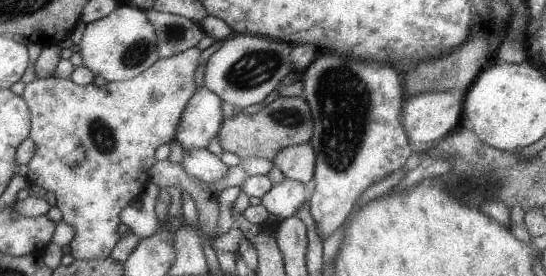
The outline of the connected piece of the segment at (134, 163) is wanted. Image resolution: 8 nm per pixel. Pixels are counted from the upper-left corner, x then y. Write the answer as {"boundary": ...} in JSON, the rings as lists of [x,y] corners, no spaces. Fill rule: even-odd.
{"boundary":[[[194,46],[193,48],[187,49],[178,55],[173,55],[170,57],[159,58],[154,65],[151,65],[146,69],[146,71],[141,71],[140,75],[136,75],[128,81],[121,82],[108,82],[106,85],[98,87],[94,84],[88,84],[85,86],[76,85],[70,78],[60,79],[52,74],[50,77],[45,77],[40,79],[36,76],[34,81],[25,85],[22,97],[26,100],[26,103],[29,104],[30,111],[32,112],[32,130],[30,131],[29,137],[34,140],[36,151],[34,157],[27,163],[28,164],[28,173],[25,176],[28,179],[29,185],[38,185],[46,191],[52,191],[54,193],[57,202],[56,206],[62,212],[63,220],[72,225],[76,229],[76,235],[74,239],[69,243],[71,251],[70,254],[74,257],[75,260],[91,260],[91,259],[106,259],[110,257],[114,246],[122,234],[117,231],[118,225],[122,223],[120,214],[124,207],[130,206],[132,201],[139,199],[140,195],[144,191],[144,188],[150,181],[150,169],[156,163],[154,158],[154,153],[160,145],[164,143],[171,143],[175,139],[176,129],[178,129],[178,124],[180,123],[180,118],[182,117],[182,112],[186,107],[186,104],[190,101],[190,97],[194,95],[194,92],[197,90],[197,87],[194,83],[194,73],[196,73],[196,68],[198,67],[198,61],[200,61],[201,50],[198,47]],[[66,137],[76,137],[78,145],[84,147],[86,151],[86,157],[82,163],[70,167],[62,161],[62,157],[58,157],[58,145],[60,141],[64,141]]]}

